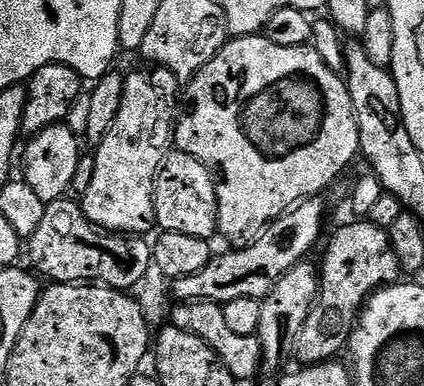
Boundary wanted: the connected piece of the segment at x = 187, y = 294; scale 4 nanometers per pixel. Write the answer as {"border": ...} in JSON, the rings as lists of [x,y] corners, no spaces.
{"border":[[[311,198],[295,204],[259,236],[253,237],[247,248],[238,248],[223,256],[215,255],[204,270],[173,281],[173,299],[178,302],[214,301],[220,305],[236,302],[236,298],[262,300],[280,277],[303,263],[309,257],[306,255],[317,246],[322,236],[322,223],[326,220],[324,201],[322,198]]]}

